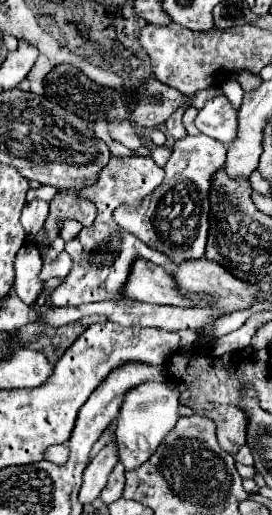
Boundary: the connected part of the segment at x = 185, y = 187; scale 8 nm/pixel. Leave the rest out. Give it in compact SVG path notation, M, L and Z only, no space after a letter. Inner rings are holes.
M204 135L178 139L172 147L172 155L164 165L166 179L154 193L146 195L140 209L130 209L130 205L118 207L114 211L114 221L128 233L134 233L146 245L160 249L170 255L174 265L184 259L198 259L204 255L204 245L208 237L208 189L210 179L226 161L226 145Z

